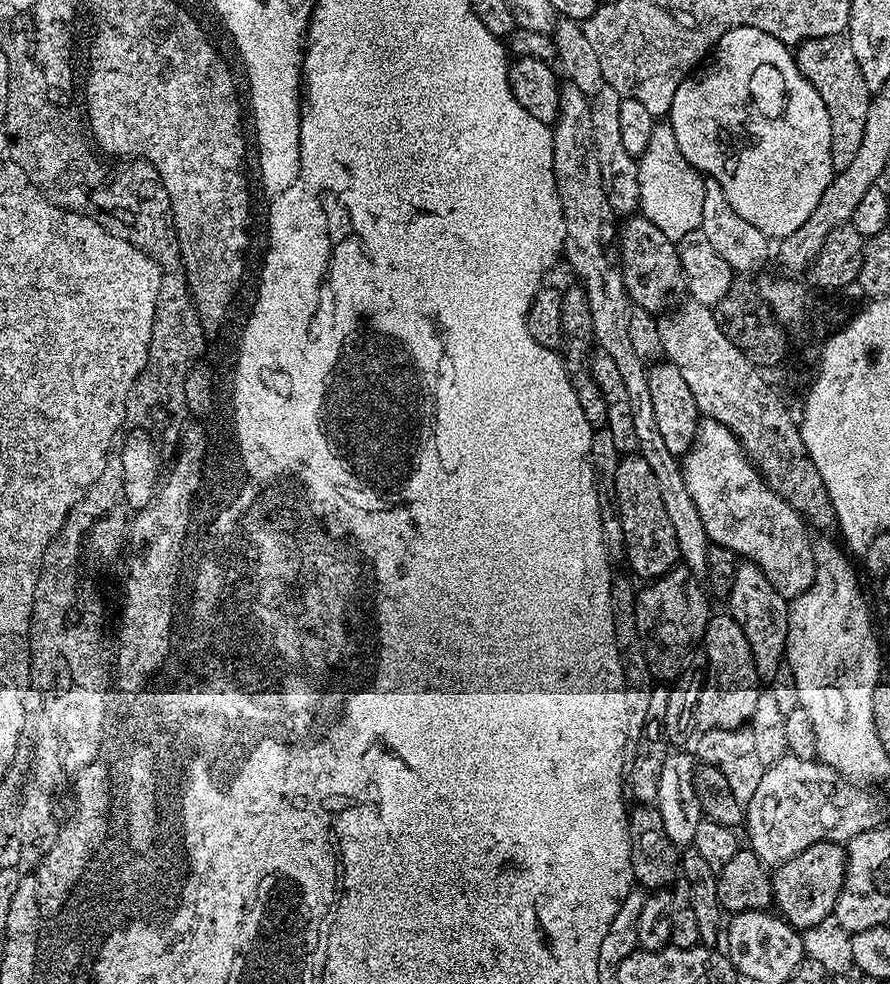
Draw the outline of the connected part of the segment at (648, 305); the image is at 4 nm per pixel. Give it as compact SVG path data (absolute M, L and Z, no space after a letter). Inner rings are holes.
M642 214L631 215L623 222L625 223L620 230L620 260L622 262L620 268L624 276L625 291L632 304L640 305L648 312L655 313L664 304L660 294L666 293L670 285L679 289L683 283L679 247ZM657 282L660 286L660 294L650 296L654 294Z

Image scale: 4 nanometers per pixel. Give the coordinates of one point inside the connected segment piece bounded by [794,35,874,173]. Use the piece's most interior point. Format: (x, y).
(828, 63)

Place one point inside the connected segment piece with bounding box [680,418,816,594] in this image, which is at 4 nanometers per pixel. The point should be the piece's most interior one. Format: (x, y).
(740, 511)

